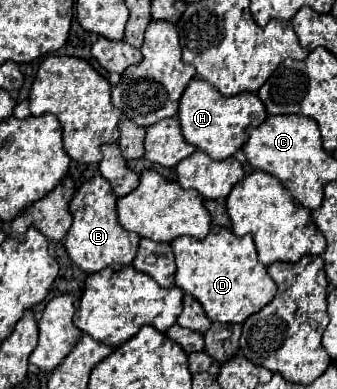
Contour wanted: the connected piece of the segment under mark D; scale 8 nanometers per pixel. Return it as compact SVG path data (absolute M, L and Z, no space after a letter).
M213 225L205 239L177 237L171 241L171 247L177 259L177 287L193 295L203 305L205 315L211 321L243 323L249 315L263 309L277 291L265 265L257 259L251 235L237 237L231 229Z

